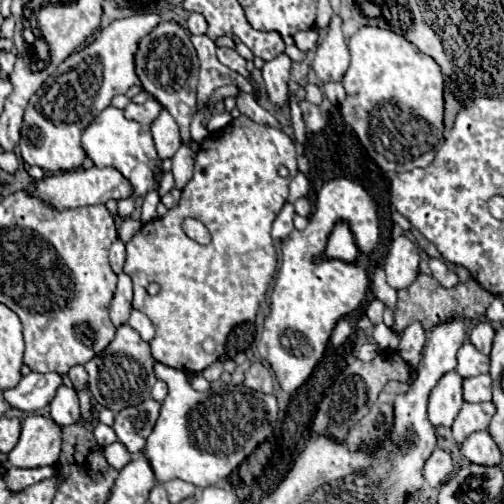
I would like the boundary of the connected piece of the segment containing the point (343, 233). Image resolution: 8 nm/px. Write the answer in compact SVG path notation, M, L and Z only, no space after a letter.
M338 223L330 235L328 247L326 247L323 259L342 259L346 263L354 263L358 259L360 251L352 239L352 233L348 231L346 223Z

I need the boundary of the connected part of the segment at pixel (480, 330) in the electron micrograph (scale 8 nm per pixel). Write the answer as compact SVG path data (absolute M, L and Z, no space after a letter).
M478 323L478 325L474 325L474 329L470 331L470 341L472 341L472 345L474 345L480 353L484 353L484 355L490 355L492 339L494 339L494 329L490 327L490 323Z

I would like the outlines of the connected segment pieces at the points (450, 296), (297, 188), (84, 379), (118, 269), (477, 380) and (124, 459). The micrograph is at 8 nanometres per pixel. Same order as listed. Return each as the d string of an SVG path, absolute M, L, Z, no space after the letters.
M418 273L416 281L410 287L398 291L398 303L396 303L396 311L394 311L392 331L402 333L414 321L418 321L426 333L432 327L446 323L450 319L456 319L456 317L466 319L466 321L478 321L480 317L484 317L492 299L494 299L494 295L484 291L474 279L470 279L468 283L458 283L452 291L448 291L446 287L440 287L440 283L436 283L436 279L432 279L432 275Z
M298 173L298 175L290 181L290 195L294 195L296 199L298 199L298 197L306 197L306 195L308 195L308 187L310 187L308 179L306 179L302 173Z
M82 365L72 367L72 371L68 371L68 377L72 379L72 385L75 389L88 389L88 373Z
M116 239L110 247L110 265L112 265L112 271L114 273L122 273L122 267L124 267L124 243L120 239Z
M488 373L464 379L464 401L492 401L492 379Z
M116 441L116 443L108 445L108 447L104 447L104 449L102 449L102 455L106 457L108 465L114 467L114 469L118 469L118 471L132 459L132 455L128 455L126 447L124 447L120 441Z

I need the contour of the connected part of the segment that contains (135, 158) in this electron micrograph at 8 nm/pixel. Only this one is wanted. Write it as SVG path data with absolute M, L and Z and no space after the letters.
M106 107L82 133L82 147L86 155L94 161L96 167L114 167L118 169L132 185L132 195L128 199L118 199L118 215L130 217L136 209L136 201L146 193L156 189L156 171L168 173L171 171L171 159L159 160L150 125L142 125L138 121L124 119L124 113L116 107Z

